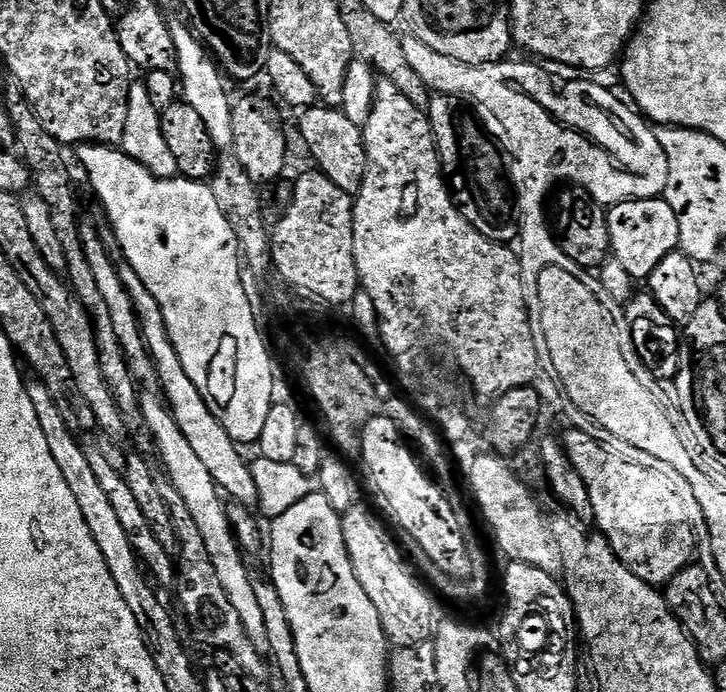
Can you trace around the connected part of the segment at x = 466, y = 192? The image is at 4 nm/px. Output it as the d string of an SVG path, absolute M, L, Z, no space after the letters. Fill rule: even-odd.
M436 94L431 99L426 104L428 121L436 139L440 166L457 208L472 223L474 230L494 242L511 245L520 235L520 217L516 211L510 164L501 141L484 129L483 122L475 116L473 105L464 97Z

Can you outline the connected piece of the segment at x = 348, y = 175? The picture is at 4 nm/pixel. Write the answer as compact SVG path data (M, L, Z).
M313 106L303 109L299 116L300 136L304 139L313 162L316 163L313 165L342 190L353 194L359 192L366 178L368 165L363 128L354 126L354 122L350 122L350 118L346 118L346 114L340 108Z

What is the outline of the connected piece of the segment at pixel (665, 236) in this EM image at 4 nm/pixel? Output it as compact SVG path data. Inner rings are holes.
M663 198L627 200L607 209L608 229L612 243L611 255L632 276L633 281L647 281L651 272L667 255L679 249L678 218Z

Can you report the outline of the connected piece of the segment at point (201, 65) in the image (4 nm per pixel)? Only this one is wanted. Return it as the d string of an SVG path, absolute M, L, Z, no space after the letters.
M173 23L171 30L176 47L176 72L179 76L179 87L182 89L182 100L199 113L215 147L220 150L231 149L234 144L234 118L232 117L234 100L228 97L228 88L224 85L225 73L221 71L200 37L187 23Z

